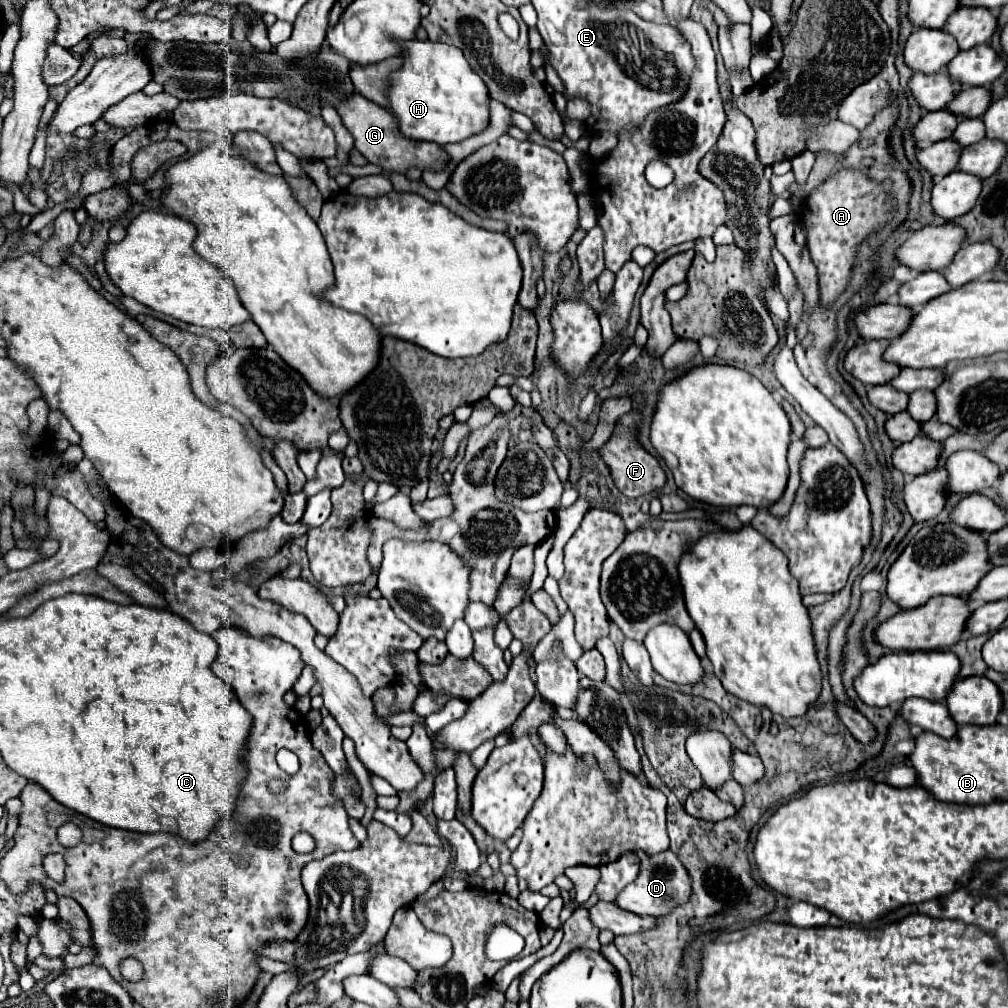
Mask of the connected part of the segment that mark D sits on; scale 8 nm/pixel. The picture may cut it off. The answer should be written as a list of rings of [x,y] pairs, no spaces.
[[[636,850],[636,856],[640,858],[640,872],[638,872],[636,880],[630,882],[616,896],[614,904],[618,904],[622,910],[628,910],[628,912],[634,912],[640,916],[658,918],[658,914],[668,914],[668,910],[672,910],[672,906],[676,906],[676,902],[684,902],[684,898],[688,898],[688,890],[690,890],[688,874],[686,874],[684,866],[680,866],[680,860],[676,858],[676,854],[666,850],[664,854],[648,856],[642,850]]]

